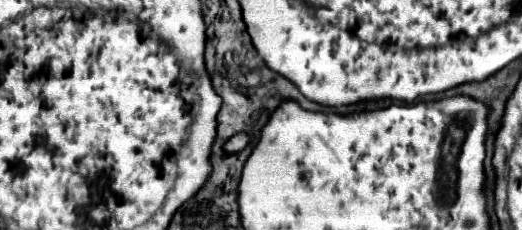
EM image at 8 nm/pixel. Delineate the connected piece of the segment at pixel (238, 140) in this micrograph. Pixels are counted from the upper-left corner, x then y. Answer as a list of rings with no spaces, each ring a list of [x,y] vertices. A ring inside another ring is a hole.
[[[238,133],[238,135],[234,135],[232,139],[228,139],[224,143],[224,153],[238,153],[238,151],[244,149],[246,143],[248,143],[248,135],[246,133]]]

